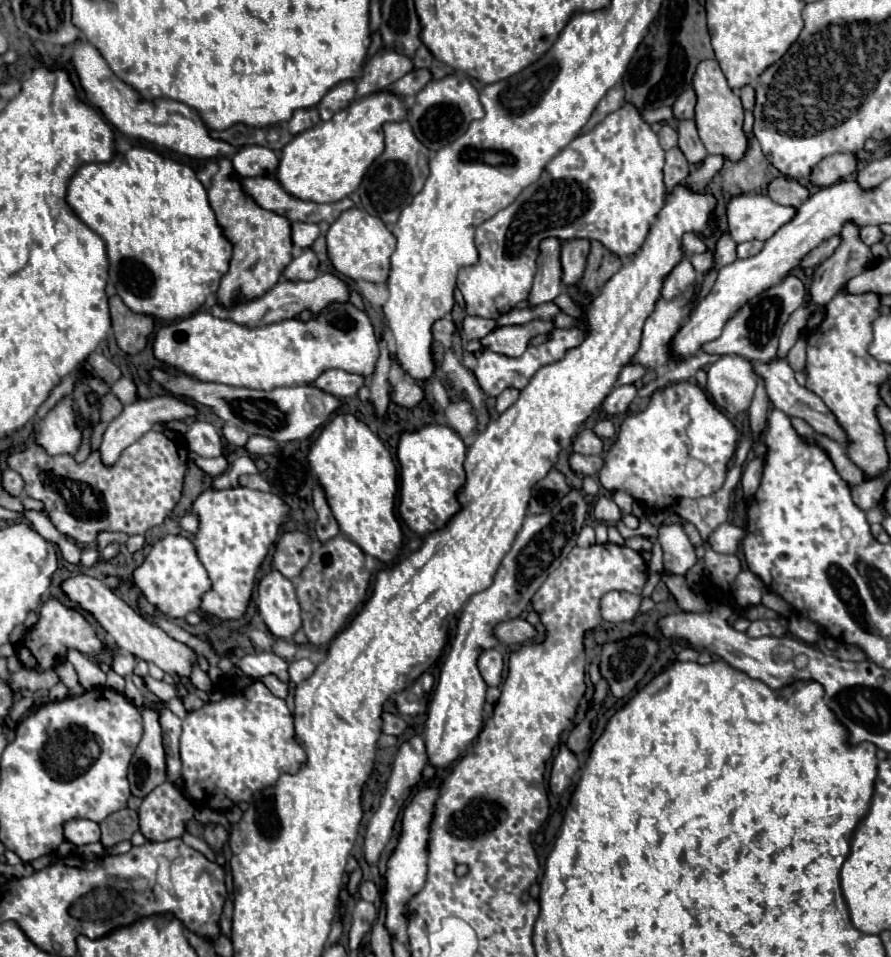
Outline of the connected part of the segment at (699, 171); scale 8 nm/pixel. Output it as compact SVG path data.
M707 156L699 166L691 168L691 174L687 176L685 184L693 190L693 192L703 192L703 188L707 186L707 182L715 176L715 172L721 170L725 158L723 156Z

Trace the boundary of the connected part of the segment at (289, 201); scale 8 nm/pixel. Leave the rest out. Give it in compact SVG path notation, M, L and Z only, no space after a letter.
M235 174L235 180L241 184L243 192L253 198L261 208L275 212L279 216L285 216L289 222L335 222L343 210L353 208L351 198L343 198L339 202L331 204L315 204L315 202L303 202L293 196L289 196L281 184L273 176L253 176L253 178L241 178Z

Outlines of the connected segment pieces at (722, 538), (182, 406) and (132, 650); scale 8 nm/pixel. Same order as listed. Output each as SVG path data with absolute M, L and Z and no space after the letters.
M723 522L709 538L709 544L715 552L721 552L721 554L735 554L737 552L737 542L743 538L743 530L737 528L735 524L729 524L729 522Z
M173 394L153 396L153 398L149 398L149 400L141 400L141 398L139 398L139 400L135 400L133 404L127 404L127 406L123 408L123 412L109 422L109 426L107 426L105 434L103 434L103 442L101 442L101 446L99 446L101 462L103 462L105 466L113 466L113 464L119 460L121 452L123 452L127 446L131 446L133 442L137 442L137 440L139 440L145 432L149 432L157 422L167 424L167 422L171 422L171 420L185 420L185 418L191 418L191 416L195 416L195 414L197 414L197 408L195 408L191 402L187 402L185 398L173 396Z
M77 574L77 576L71 576L67 580L63 580L59 584L59 588L65 592L65 596L79 604L81 610L89 612L95 616L95 620L103 626L103 630L113 636L115 644L123 650L123 652L129 652L129 654L135 654L137 658L141 660L147 660L147 662L155 662L161 670L169 672L169 674L177 674L177 676L189 676L191 674L191 666L197 662L197 654L173 640L171 636L167 636L159 626L147 622L139 612L135 612L129 604L125 604L119 596L115 596L111 592L111 588L107 588L101 580L93 578L93 576L87 576L87 574Z

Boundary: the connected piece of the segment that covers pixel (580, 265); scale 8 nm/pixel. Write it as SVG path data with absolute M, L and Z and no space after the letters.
M573 238L573 240L563 242L561 264L563 264L563 284L565 286L573 286L581 280L587 254L589 254L589 240Z

